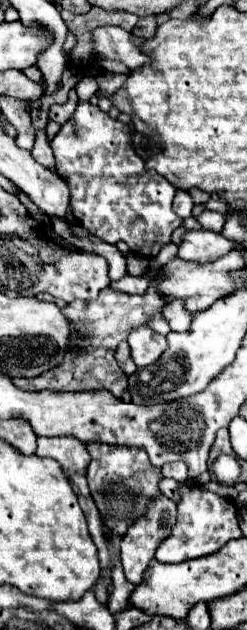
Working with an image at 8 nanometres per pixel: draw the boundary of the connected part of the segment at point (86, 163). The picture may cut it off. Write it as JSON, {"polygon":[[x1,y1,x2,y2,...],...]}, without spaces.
{"polygon":[[78,101,76,111,62,125,58,135,52,139,50,147,56,157,56,173,70,185,72,191,70,207,80,225,90,229,96,237,100,237,106,243,114,245,118,241,124,241,132,253,148,259,154,259,160,253,160,249,166,243,170,243,172,231,182,225,182,217,178,217,172,211,176,187,172,187,172,183,168,183,162,175,146,169,144,161,130,143,128,125,120,123,118,119,112,119,108,113,100,111,90,101]]}

